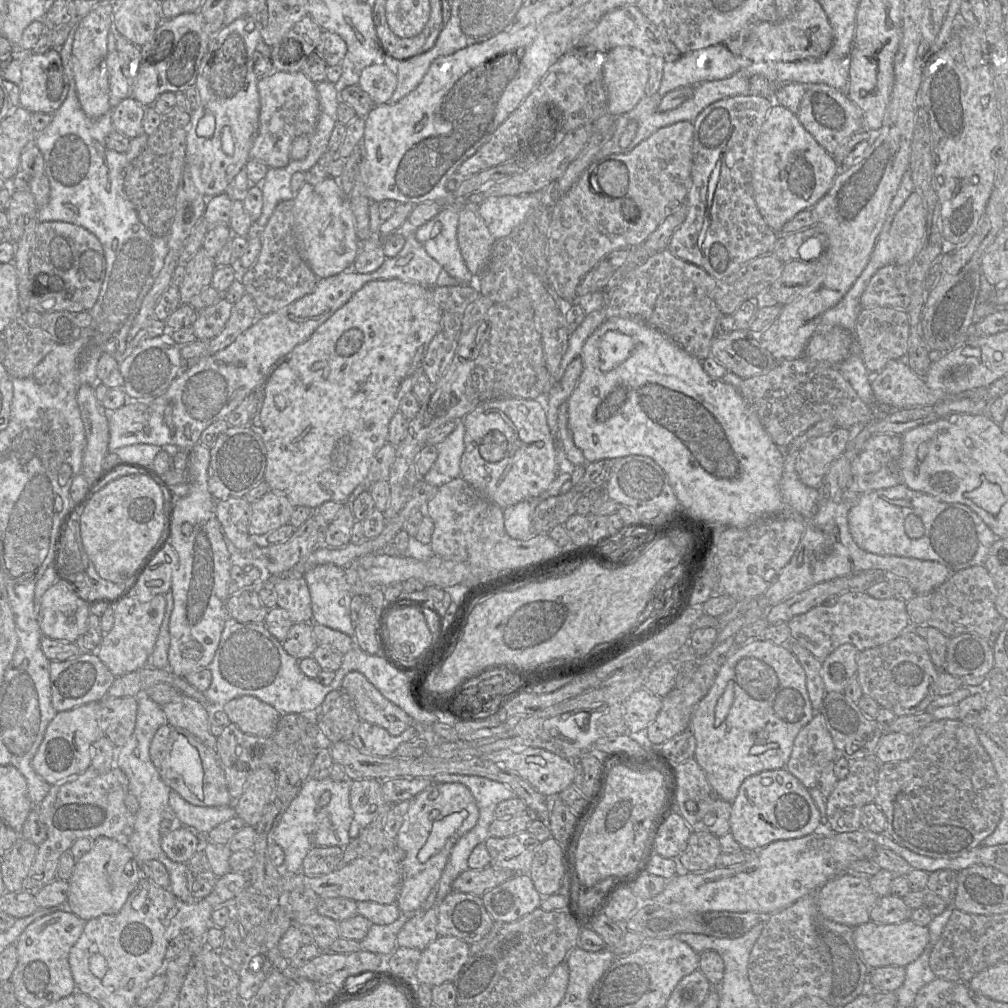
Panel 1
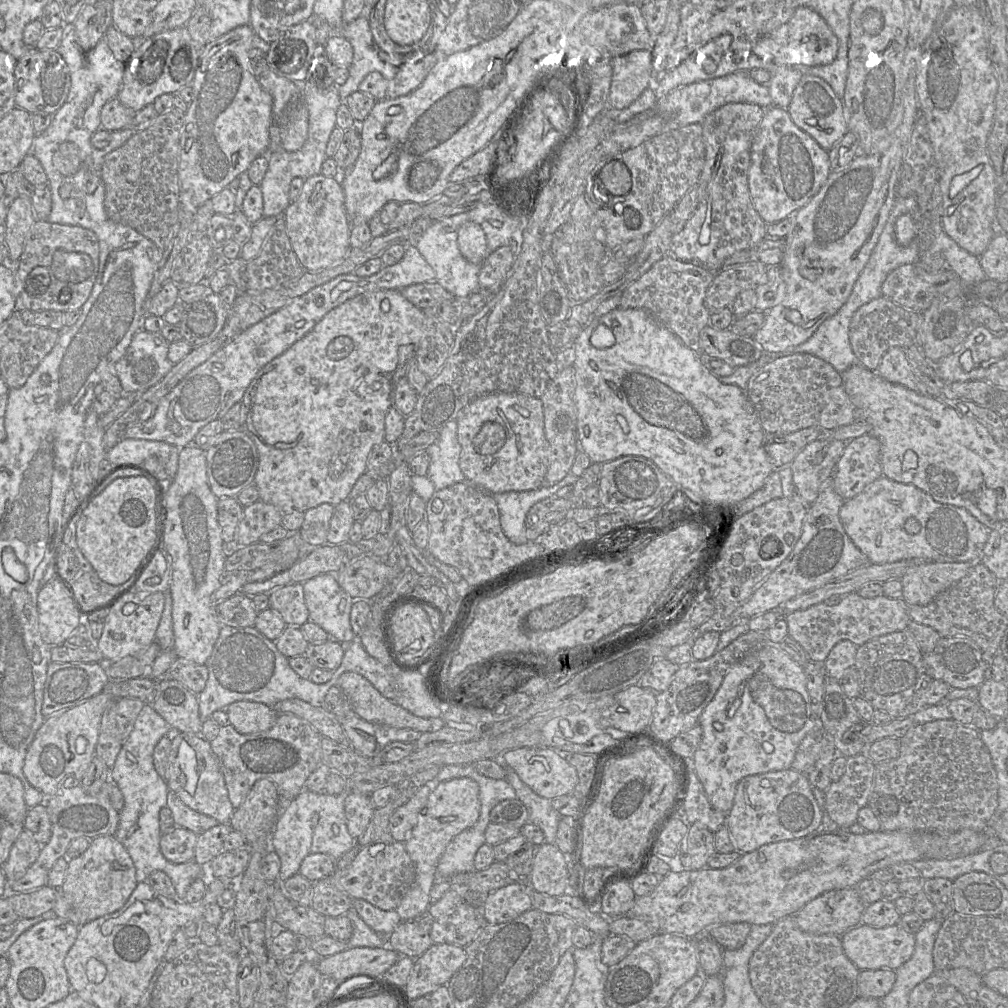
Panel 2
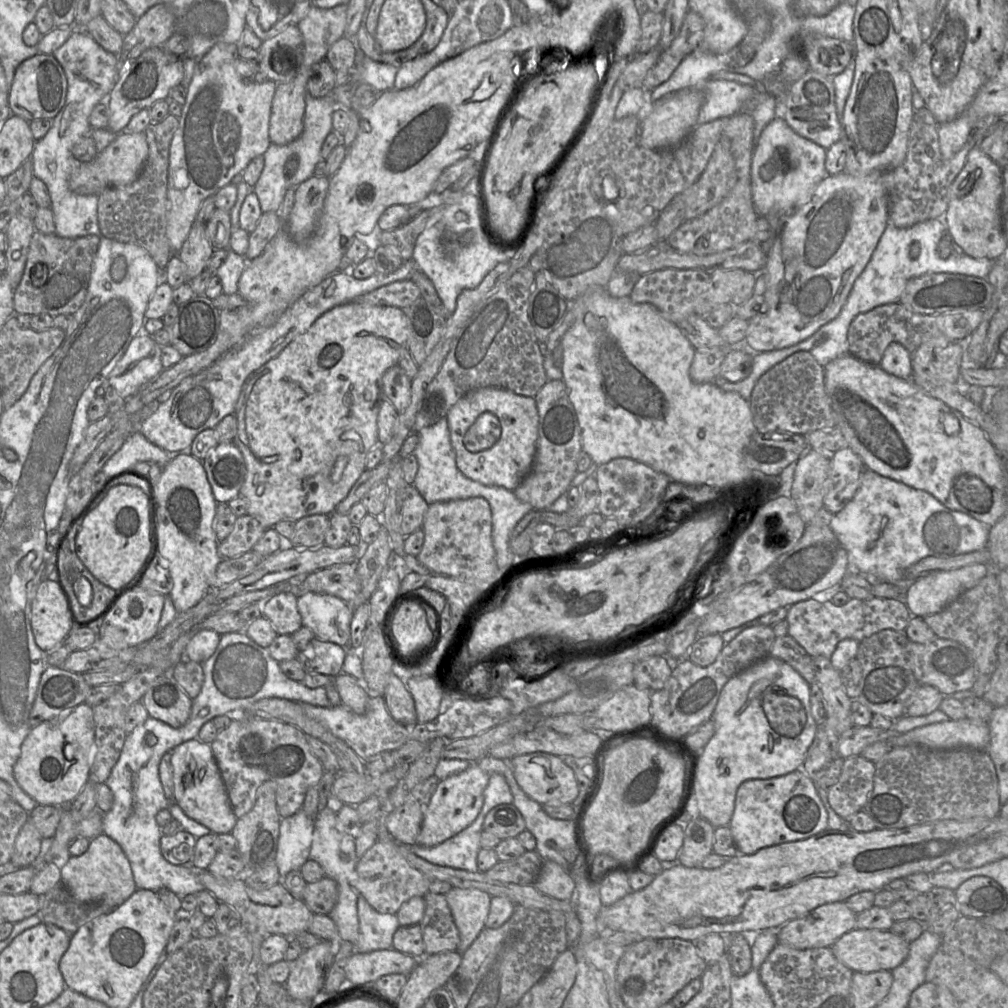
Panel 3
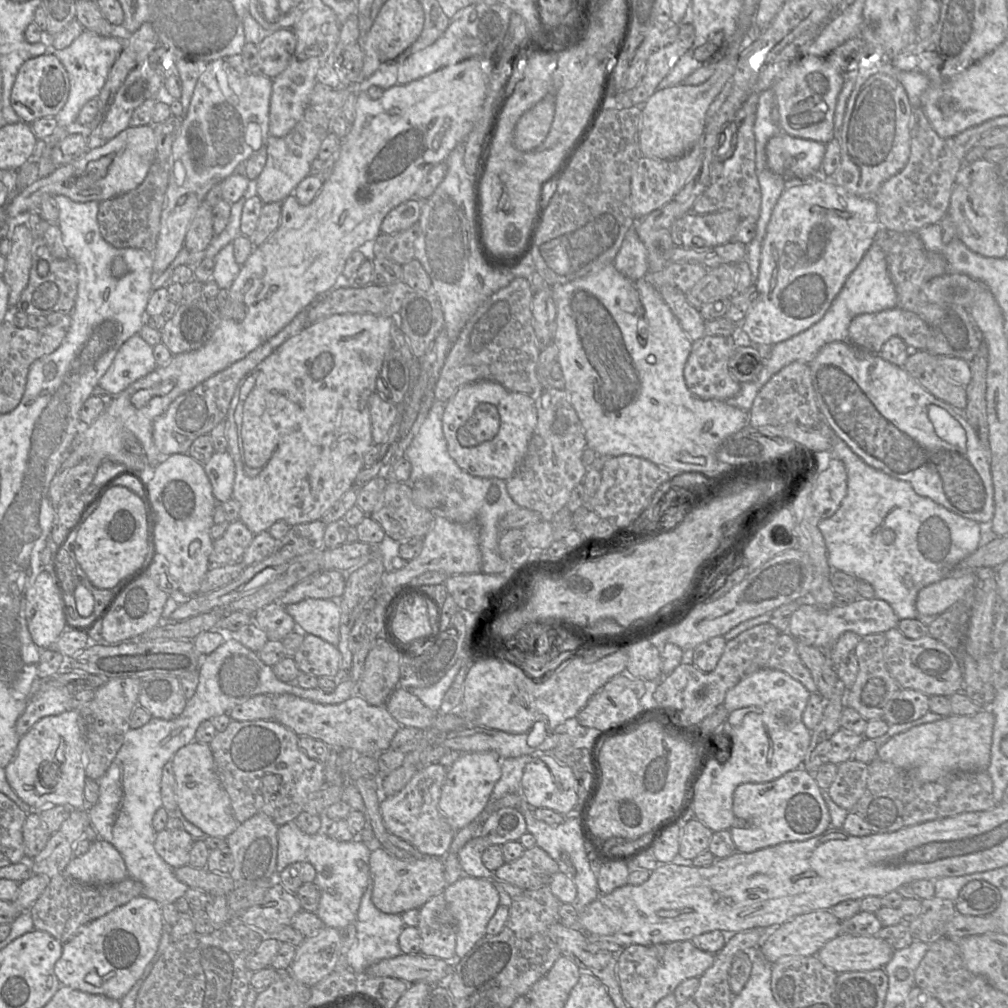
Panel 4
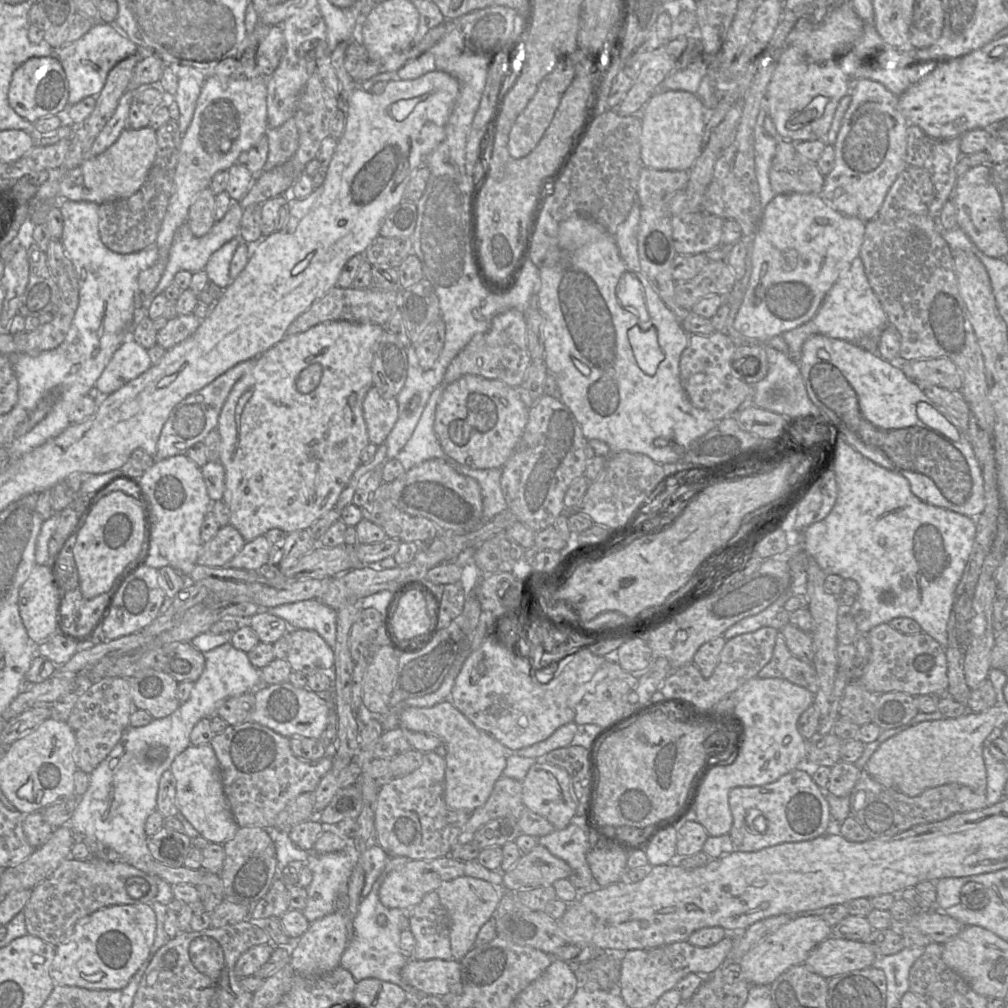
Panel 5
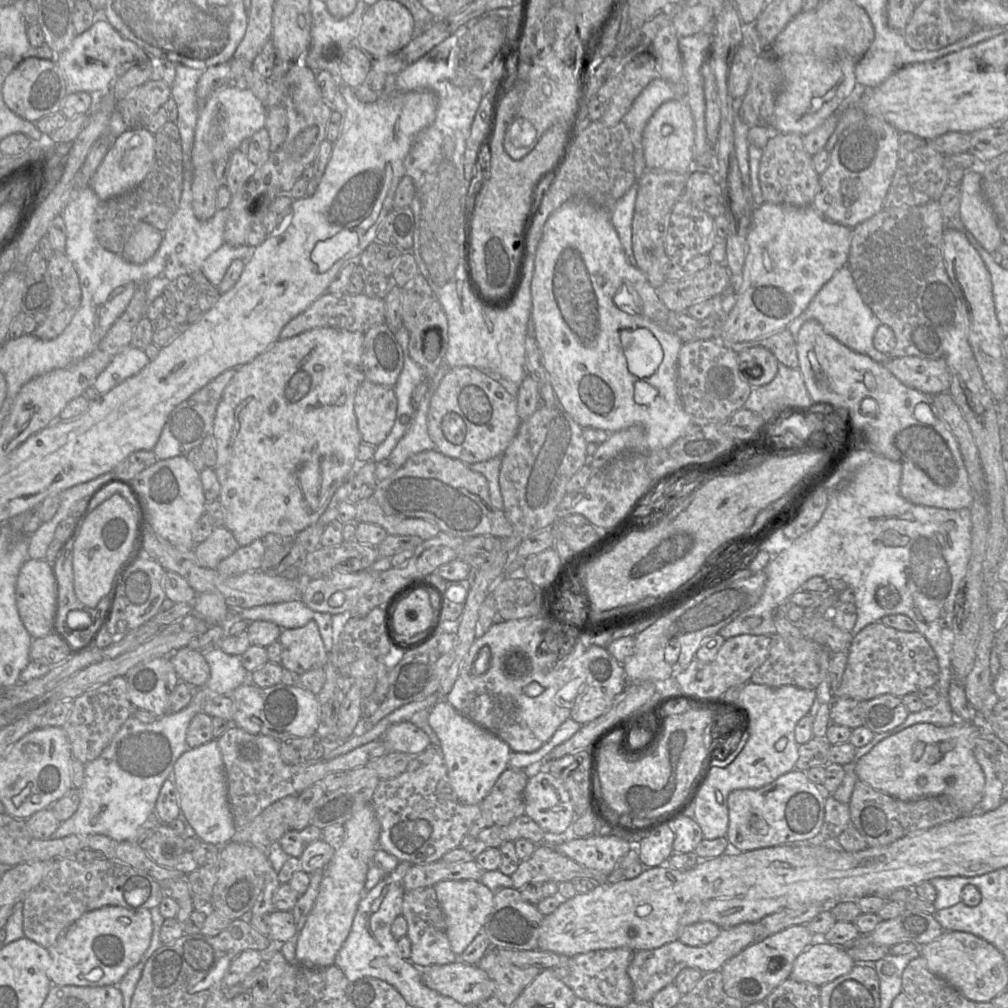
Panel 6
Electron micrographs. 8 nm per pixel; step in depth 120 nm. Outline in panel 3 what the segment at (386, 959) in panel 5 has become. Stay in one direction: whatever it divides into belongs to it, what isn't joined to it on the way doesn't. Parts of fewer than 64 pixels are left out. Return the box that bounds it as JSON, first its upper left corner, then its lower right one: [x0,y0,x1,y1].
[355,897,400,953]

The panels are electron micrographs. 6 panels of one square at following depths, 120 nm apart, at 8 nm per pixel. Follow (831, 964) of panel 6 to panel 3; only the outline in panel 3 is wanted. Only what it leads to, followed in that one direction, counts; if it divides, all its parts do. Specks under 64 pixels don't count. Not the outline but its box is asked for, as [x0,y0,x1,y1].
[832,929,909,972]

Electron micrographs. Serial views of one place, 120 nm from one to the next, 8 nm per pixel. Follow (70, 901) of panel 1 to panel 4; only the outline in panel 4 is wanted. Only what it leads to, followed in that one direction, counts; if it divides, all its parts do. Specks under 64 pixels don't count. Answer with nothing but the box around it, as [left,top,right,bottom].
[63,839,129,885]

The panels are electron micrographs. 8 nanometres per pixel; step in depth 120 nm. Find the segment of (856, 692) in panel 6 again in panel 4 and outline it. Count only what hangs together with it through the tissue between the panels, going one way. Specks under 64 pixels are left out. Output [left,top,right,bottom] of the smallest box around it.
[884,628,963,697]

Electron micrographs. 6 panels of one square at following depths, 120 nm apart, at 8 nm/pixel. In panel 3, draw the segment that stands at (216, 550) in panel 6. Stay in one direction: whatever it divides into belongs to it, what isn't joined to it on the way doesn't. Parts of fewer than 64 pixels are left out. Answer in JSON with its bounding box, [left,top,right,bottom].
[218,514,266,559]

